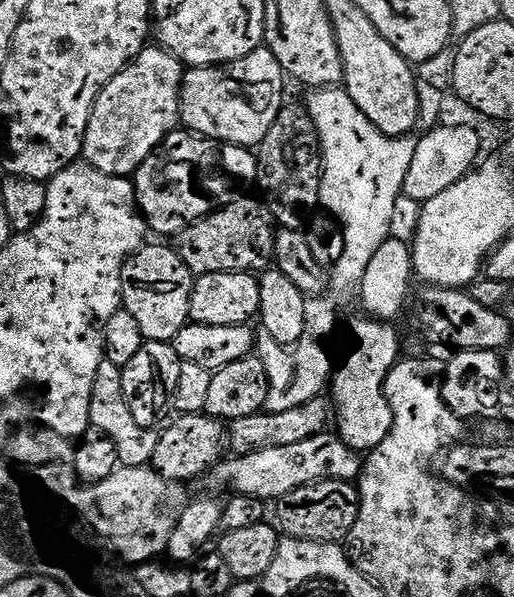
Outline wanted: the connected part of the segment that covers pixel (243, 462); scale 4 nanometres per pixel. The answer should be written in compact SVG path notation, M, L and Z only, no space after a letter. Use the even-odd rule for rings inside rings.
M324 433L304 440L302 444L295 444L290 449L274 448L244 457L233 456L221 460L213 469L212 487L220 493L230 488L240 495L248 496L248 499L267 501L266 499L278 499L286 494L289 496L327 479L350 483L359 478L362 467L355 452L342 451L333 449L329 437Z

